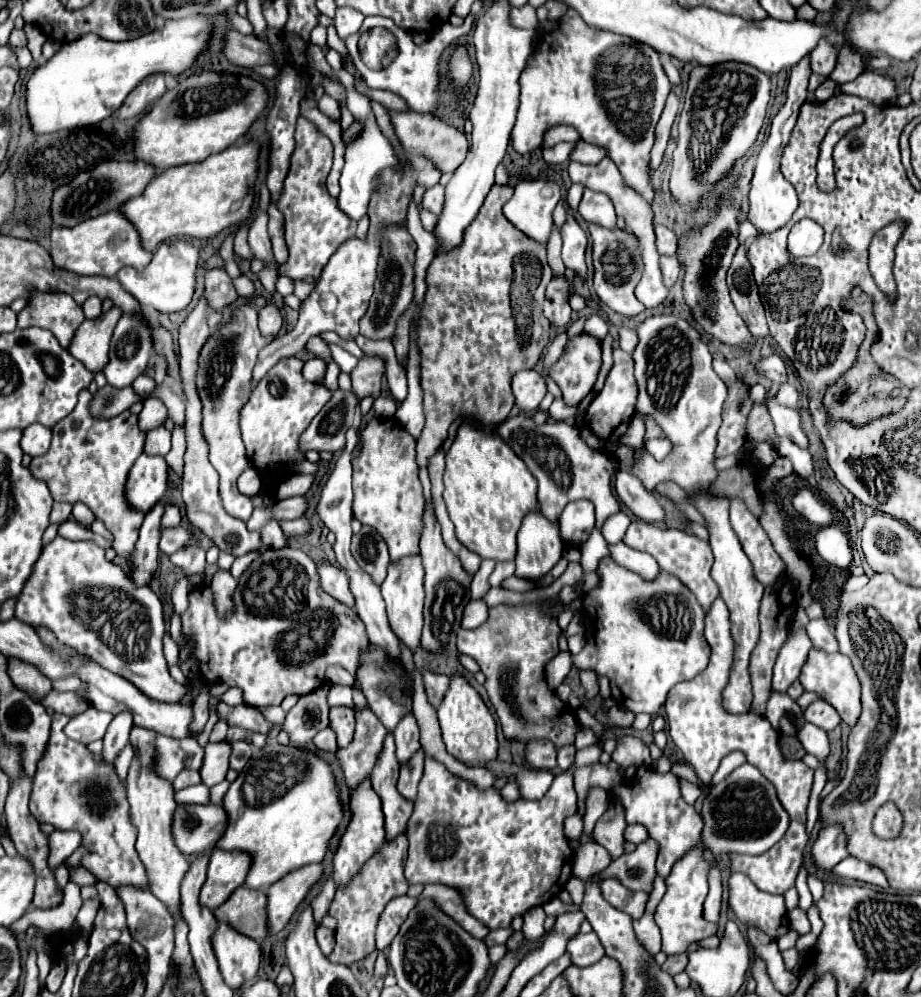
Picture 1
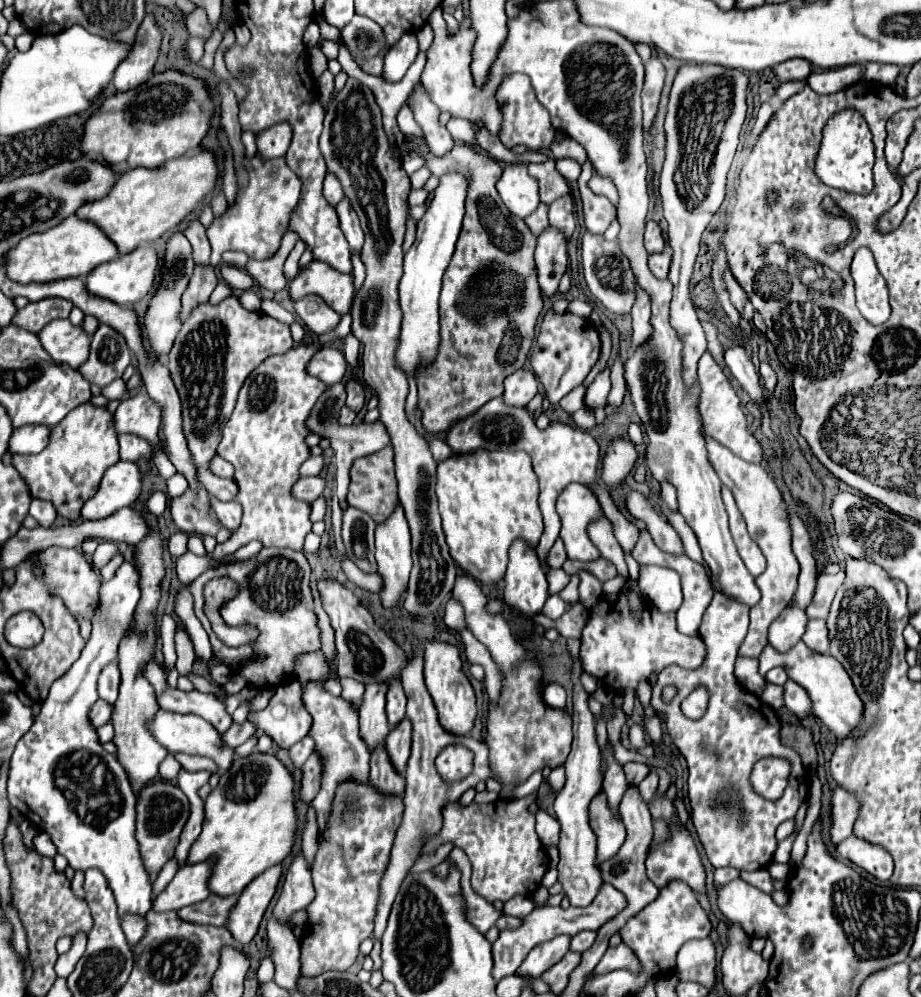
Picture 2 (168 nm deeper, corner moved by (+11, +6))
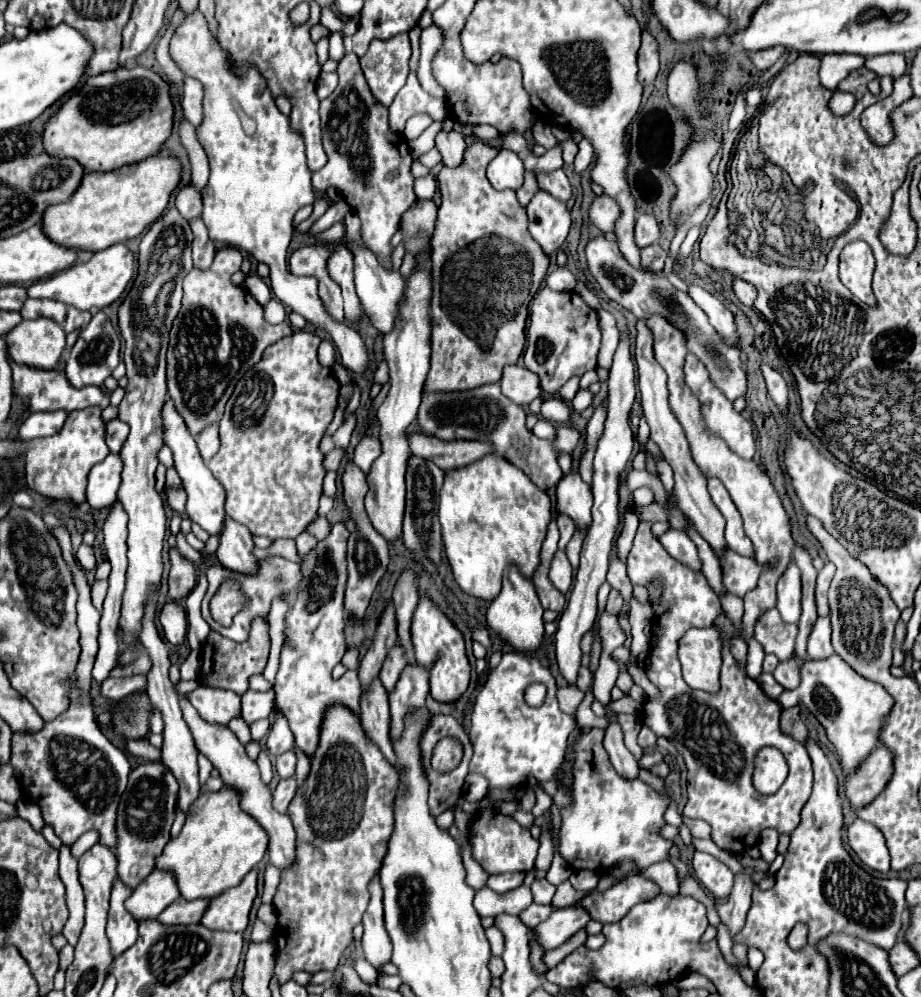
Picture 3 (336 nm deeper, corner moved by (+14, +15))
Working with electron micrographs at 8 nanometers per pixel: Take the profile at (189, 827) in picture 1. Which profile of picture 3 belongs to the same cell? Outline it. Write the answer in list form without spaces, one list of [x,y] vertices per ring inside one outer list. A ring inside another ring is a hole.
[[[146,762],[130,772],[128,788],[120,798],[120,816],[118,816],[118,876],[130,886],[136,888],[144,876],[156,868],[156,858],[170,840],[170,828],[176,818],[176,800],[178,800],[178,782],[170,768],[162,762]]]

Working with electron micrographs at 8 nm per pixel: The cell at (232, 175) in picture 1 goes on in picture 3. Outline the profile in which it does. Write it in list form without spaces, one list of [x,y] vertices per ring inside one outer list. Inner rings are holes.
[[[152,156],[140,164],[126,164],[112,172],[86,172],[84,182],[72,200],[56,204],[44,212],[44,232],[58,244],[88,252],[106,250],[142,234],[168,206],[172,192],[182,182],[180,160],[174,156]]]

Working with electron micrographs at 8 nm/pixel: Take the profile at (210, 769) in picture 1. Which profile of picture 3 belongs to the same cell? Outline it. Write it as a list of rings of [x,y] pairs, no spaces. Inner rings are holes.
[[[246,692],[242,696],[242,718],[246,724],[252,724],[260,718],[268,718],[272,714],[274,692]]]

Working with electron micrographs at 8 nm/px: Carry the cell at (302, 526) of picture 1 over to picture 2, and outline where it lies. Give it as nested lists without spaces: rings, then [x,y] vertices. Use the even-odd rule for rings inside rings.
[[[321,343],[291,347],[283,355],[267,357],[243,383],[233,415],[223,427],[223,439],[217,453],[235,467],[237,501],[243,507],[241,527],[223,543],[217,543],[207,557],[220,560],[249,541],[257,539],[265,547],[303,551],[305,535],[311,533],[311,505],[293,497],[293,485],[299,479],[299,467],[309,459],[305,425],[315,401],[327,391],[327,385],[307,373],[307,363],[321,349]]]

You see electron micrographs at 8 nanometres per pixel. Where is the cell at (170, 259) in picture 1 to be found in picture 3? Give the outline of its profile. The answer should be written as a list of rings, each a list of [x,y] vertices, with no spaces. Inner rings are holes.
[[[114,244],[112,248],[106,248],[102,252],[96,252],[88,262],[74,264],[72,268],[58,272],[56,276],[48,280],[40,280],[28,288],[30,298],[50,298],[64,304],[72,304],[78,310],[90,310],[92,306],[104,308],[118,300],[124,292],[124,288],[134,280],[134,268],[136,258],[128,250],[126,244]]]

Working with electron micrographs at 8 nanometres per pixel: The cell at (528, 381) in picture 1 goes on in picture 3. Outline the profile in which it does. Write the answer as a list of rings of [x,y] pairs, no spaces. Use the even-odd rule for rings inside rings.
[[[522,364],[506,366],[500,384],[502,384],[504,396],[508,396],[512,402],[516,402],[520,406],[530,404],[534,398],[540,396],[538,376],[534,372],[530,372],[528,368],[524,368]]]

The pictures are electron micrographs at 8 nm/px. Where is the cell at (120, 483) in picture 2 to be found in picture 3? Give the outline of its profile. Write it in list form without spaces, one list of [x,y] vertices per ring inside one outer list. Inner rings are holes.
[[[110,454],[90,470],[86,498],[92,510],[102,510],[114,504],[122,482],[124,462],[118,454]]]

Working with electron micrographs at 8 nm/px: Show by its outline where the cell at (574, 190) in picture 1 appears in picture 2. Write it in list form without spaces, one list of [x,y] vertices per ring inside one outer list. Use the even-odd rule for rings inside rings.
[[[555,159],[555,163],[557,163],[557,171],[563,175],[563,177],[567,177],[569,181],[577,181],[577,177],[579,177],[579,173],[581,173],[581,165],[575,161],[575,159]]]

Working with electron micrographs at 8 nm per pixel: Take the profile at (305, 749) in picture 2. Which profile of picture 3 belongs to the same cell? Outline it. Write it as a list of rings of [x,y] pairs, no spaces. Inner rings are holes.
[[[288,750],[276,758],[276,772],[280,774],[280,778],[294,776],[294,770],[296,770],[296,750]]]

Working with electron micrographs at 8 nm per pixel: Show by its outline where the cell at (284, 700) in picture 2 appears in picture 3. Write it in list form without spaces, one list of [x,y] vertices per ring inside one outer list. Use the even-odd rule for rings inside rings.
[[[274,702],[274,712],[276,712],[276,716],[274,716],[274,724],[270,728],[270,736],[268,736],[266,748],[268,748],[270,754],[278,756],[280,752],[286,752],[286,750],[294,748],[294,736],[292,736],[288,720],[284,718],[284,714],[276,706],[276,702]]]

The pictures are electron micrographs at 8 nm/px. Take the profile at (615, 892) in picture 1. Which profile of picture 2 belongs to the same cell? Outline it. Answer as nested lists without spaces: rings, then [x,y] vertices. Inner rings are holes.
[[[605,883],[599,891],[599,895],[595,897],[595,901],[585,907],[585,909],[559,909],[559,907],[541,907],[541,909],[535,909],[531,911],[525,919],[523,919],[523,925],[519,929],[513,929],[513,931],[501,931],[497,941],[493,943],[493,961],[495,961],[495,967],[493,967],[493,977],[495,981],[507,977],[507,975],[513,975],[519,965],[523,963],[523,959],[527,957],[527,953],[537,945],[537,943],[543,943],[543,941],[549,941],[553,939],[555,935],[575,935],[579,931],[597,931],[601,925],[605,925],[609,919],[613,919],[623,907],[627,907],[627,897],[615,889],[613,885]]]

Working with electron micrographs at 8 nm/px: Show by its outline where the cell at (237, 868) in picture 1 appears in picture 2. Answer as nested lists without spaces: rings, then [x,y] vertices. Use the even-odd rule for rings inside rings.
[[[211,861],[185,865],[177,871],[171,883],[153,899],[155,911],[179,911],[181,907],[199,903],[209,895],[209,881],[211,875]]]

